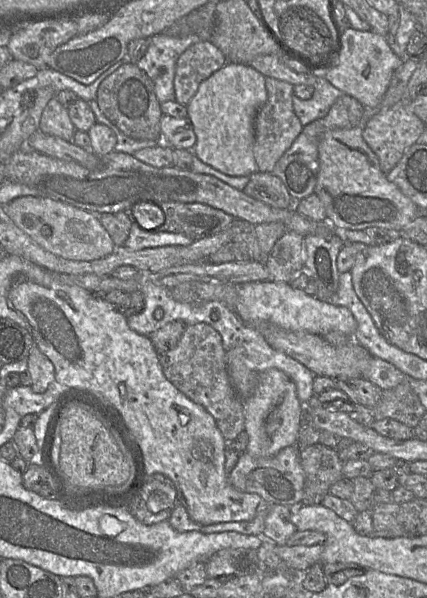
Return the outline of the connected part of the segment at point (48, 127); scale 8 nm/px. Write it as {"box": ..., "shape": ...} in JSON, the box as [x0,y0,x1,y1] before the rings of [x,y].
{"box":[39,97,76,141],"shape":[[[56,97],[45,106],[39,122],[39,129],[49,135],[57,136],[67,141],[73,139],[76,131],[70,120],[68,110]]]}

